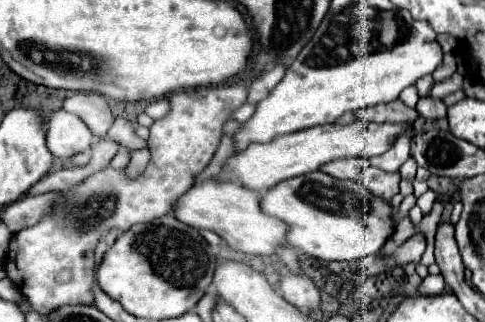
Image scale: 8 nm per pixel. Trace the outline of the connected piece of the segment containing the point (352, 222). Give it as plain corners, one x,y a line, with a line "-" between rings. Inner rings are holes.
312,171
286,179
270,187
260,207
288,225
286,243
306,255
330,261
354,261
376,255
392,231
390,215
394,213
386,201
370,195
358,181
340,181
322,171

